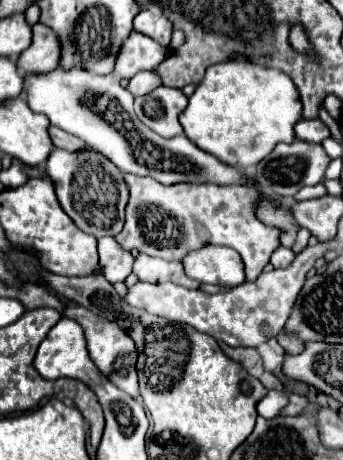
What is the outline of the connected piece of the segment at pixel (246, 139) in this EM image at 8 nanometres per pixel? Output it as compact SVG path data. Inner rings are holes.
M228 60L206 70L204 80L180 114L186 136L204 152L240 170L256 166L278 142L296 138L294 124L302 118L302 102L290 76L248 60Z

